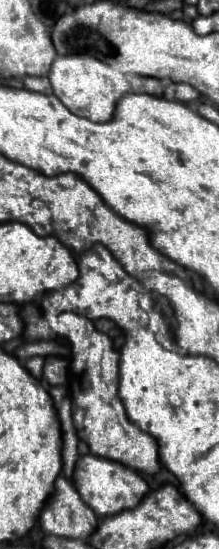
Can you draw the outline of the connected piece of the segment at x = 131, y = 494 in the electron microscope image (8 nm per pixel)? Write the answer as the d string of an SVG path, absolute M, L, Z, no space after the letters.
M94 454L82 456L76 462L76 474L74 474L74 486L78 490L78 494L82 496L82 500L98 514L98 516L114 516L122 510L132 510L134 506L138 506L138 502L142 502L142 498L146 496L148 484L138 476L136 470L130 470L126 466L122 466L120 462L112 462Z

